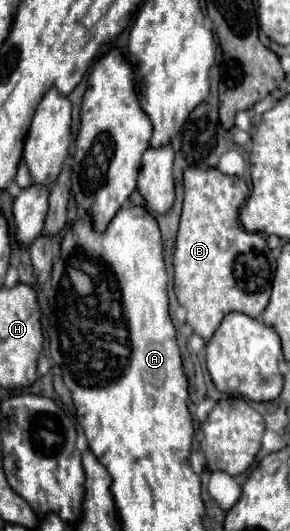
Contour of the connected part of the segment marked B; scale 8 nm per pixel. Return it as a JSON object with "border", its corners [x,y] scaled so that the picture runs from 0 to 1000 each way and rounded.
{"border":[[[634,318],[634,394],[600,476],[600,552],[614,559],[614,571],[648,586],[648,612],[703,642],[738,631],[779,589],[828,586],[862,597],[897,597],[931,563],[945,503],[924,484],[917,450],[897,439],[855,439],[821,416],[821,394],[848,379],[848,371],[855,348],[828,333],[772,330],[752,318]]]}

